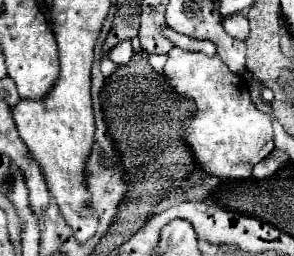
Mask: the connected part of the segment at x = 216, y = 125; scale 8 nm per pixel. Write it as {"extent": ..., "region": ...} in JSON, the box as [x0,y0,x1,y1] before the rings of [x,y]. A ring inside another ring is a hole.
{"extent":[164,46,274,178],"region":[[[176,46],[168,52],[168,62],[164,66],[164,74],[170,78],[170,84],[176,88],[178,96],[192,98],[198,106],[194,118],[184,126],[184,142],[192,148],[196,164],[214,176],[250,178],[252,166],[274,150],[274,142],[272,142],[270,118],[252,104],[250,92],[248,92],[248,82],[242,76],[230,72],[228,66],[216,54],[206,56],[202,52],[190,52],[190,50],[182,50]]]}

